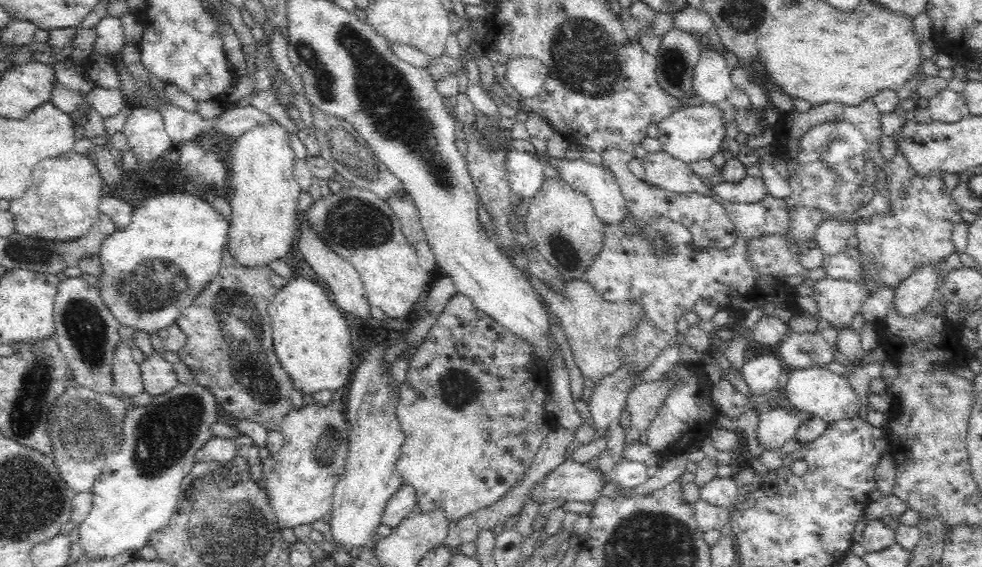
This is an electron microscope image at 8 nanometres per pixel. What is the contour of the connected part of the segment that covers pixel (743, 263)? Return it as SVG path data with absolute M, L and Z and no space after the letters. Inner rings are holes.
M662 149L648 152L642 163L643 182L648 187L675 195L697 193L719 202L733 222L737 238L734 246L727 249L698 246L694 244L692 233L682 223L658 214L652 214L646 221L627 212L622 223L606 223L603 226L602 248L583 272L582 279L604 302L628 303L638 308L634 328L618 339L617 353L623 368L633 376L642 374L664 350L676 346L677 322L686 312L692 312L698 300L711 300L719 310L729 309L739 315L766 304L791 310L794 315L801 313L790 285L780 282L778 273L758 273L752 267L748 253L750 240L764 236L783 238L794 258L804 256L812 246L793 236L793 216L784 199L767 195L760 201L725 200L706 188L704 179L688 163Z

